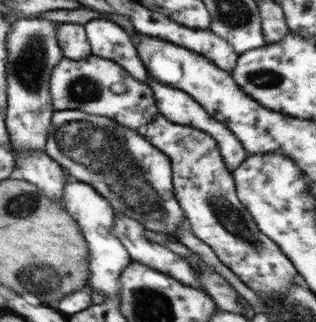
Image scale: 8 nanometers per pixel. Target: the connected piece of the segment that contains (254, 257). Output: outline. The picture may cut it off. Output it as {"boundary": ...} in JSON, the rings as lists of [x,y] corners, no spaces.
{"boundary":[[[156,114],[141,133],[171,161],[172,189],[190,233],[206,243],[217,259],[249,289],[283,300],[291,285],[300,283],[296,269],[280,246],[260,232],[251,214],[241,204],[236,195],[235,179],[220,155],[217,141],[204,131],[169,121],[161,114]]]}

